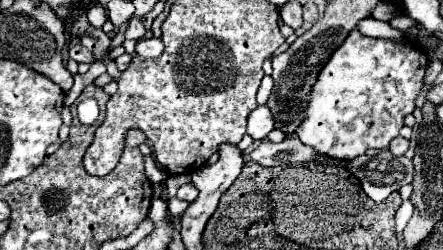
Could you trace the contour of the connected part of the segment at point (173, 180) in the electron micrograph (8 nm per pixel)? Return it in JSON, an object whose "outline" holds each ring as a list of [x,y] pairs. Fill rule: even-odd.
{"outline":[[[170,175],[166,179],[166,191],[168,191],[168,197],[174,197],[178,187],[184,185],[184,183],[190,183],[190,175]]]}

